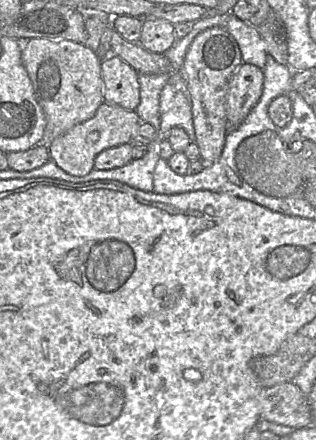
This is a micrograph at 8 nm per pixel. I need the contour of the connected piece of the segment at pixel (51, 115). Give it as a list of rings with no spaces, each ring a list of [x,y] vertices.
[[[30,39],[21,53],[35,98],[46,117],[39,144],[49,148],[55,138],[92,118],[104,102],[101,59],[83,43],[69,40]]]

